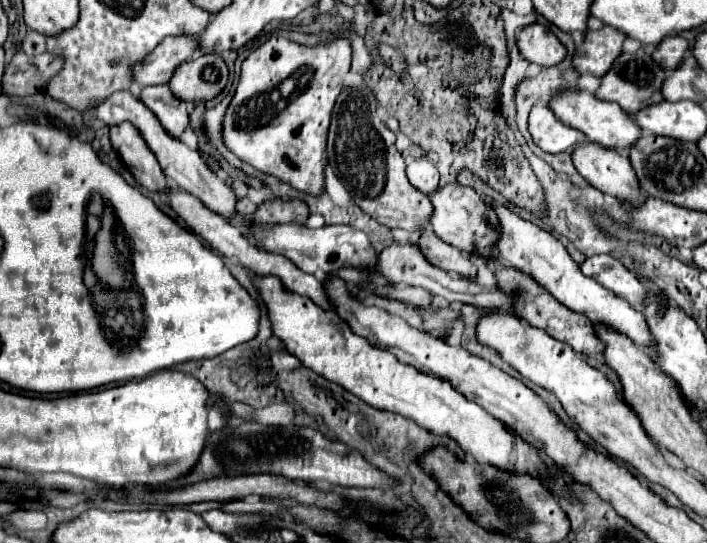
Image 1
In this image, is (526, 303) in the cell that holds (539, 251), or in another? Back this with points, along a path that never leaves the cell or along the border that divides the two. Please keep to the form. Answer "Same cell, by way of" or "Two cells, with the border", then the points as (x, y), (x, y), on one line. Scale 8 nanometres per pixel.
Two cells, with the border (500, 259), (506, 264), (506, 267), (516, 268), (523, 272), (523, 274), (531, 276), (555, 300), (560, 301), (569, 310), (580, 314)

